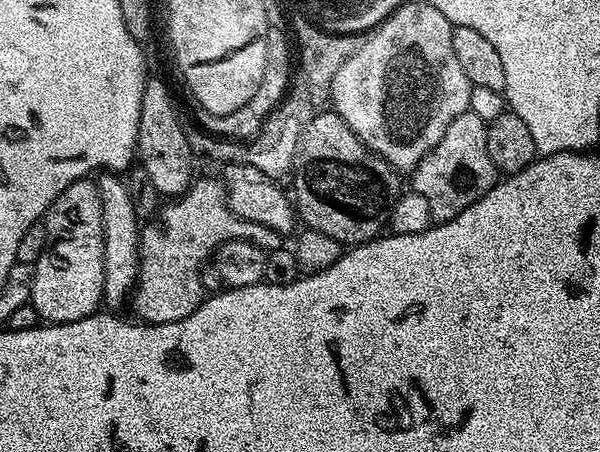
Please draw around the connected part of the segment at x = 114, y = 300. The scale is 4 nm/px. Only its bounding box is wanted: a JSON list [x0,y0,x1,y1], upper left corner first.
[95,171,141,310]

